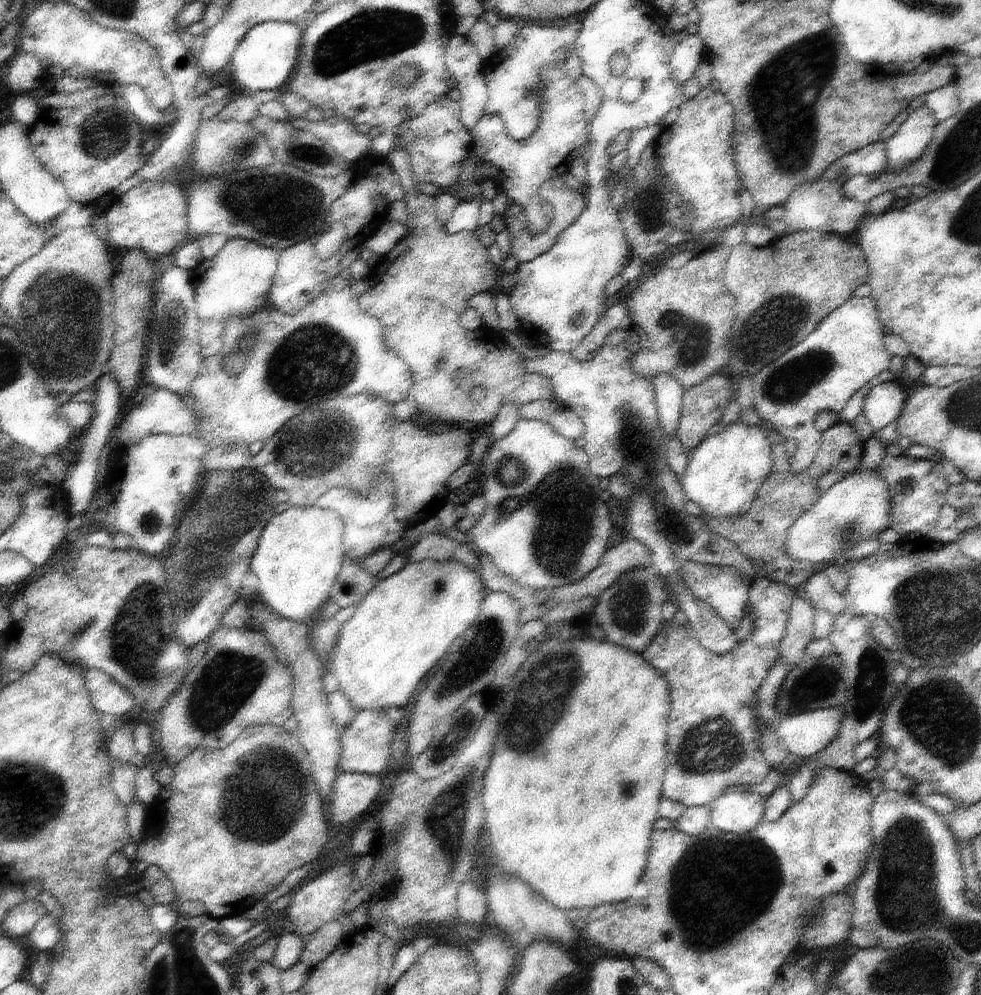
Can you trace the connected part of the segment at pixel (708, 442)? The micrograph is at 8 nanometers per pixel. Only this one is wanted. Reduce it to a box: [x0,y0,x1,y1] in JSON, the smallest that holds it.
[681,420,773,518]

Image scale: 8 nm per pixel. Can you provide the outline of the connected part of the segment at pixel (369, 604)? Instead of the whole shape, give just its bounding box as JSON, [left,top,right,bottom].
[327,560,487,712]

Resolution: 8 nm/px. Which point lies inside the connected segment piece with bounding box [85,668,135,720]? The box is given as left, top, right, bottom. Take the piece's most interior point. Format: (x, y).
(106, 697)

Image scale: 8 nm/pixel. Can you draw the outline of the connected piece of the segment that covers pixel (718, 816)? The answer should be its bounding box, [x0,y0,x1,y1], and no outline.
[709,788,765,834]

